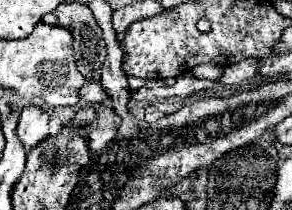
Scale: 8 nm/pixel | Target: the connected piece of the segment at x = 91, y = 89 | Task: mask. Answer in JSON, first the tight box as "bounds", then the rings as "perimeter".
{"bounds":[81,82,111,104],"perimeter":[[[91,82],[89,86],[85,86],[85,90],[81,90],[81,96],[89,104],[101,104],[101,102],[107,102],[111,98],[99,82]]]}

